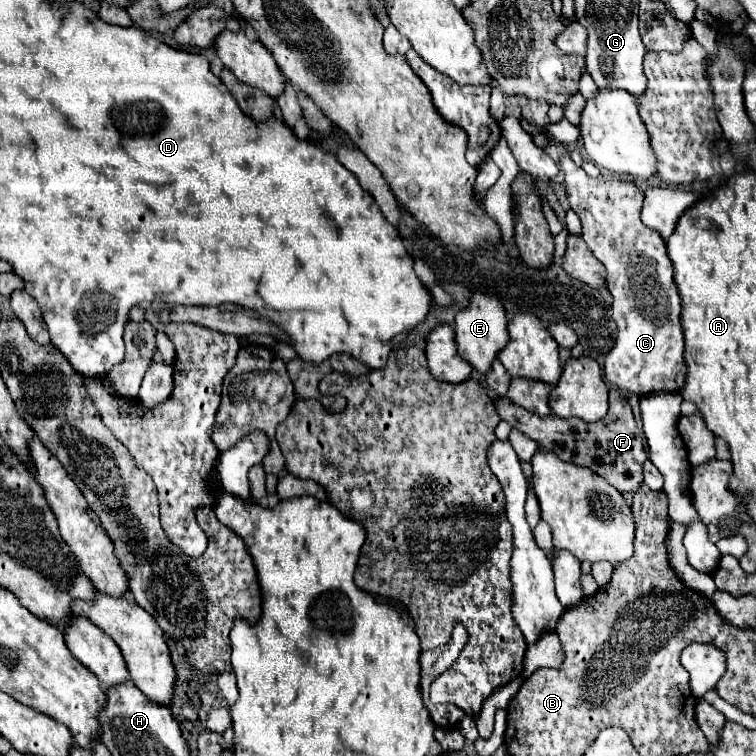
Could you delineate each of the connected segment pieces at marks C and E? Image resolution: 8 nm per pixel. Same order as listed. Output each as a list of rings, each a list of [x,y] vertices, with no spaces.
[[[569,155],[561,159],[561,169],[565,173],[565,187],[571,209],[579,215],[583,223],[583,241],[593,251],[593,255],[607,269],[607,287],[613,295],[613,321],[617,323],[617,341],[609,355],[605,357],[603,373],[607,383],[629,393],[647,395],[651,391],[679,391],[685,385],[685,361],[683,361],[683,333],[679,323],[681,299],[677,285],[673,281],[673,267],[667,257],[665,241],[653,229],[647,229],[641,219],[643,193],[633,183],[605,183],[591,179],[581,167],[577,167]]]
[[[471,291],[469,305],[463,307],[455,315],[455,339],[457,339],[459,355],[467,363],[471,363],[473,369],[477,369],[481,375],[485,375],[491,369],[491,363],[497,357],[497,353],[509,343],[505,307],[501,305],[499,297],[483,293],[483,291]]]

